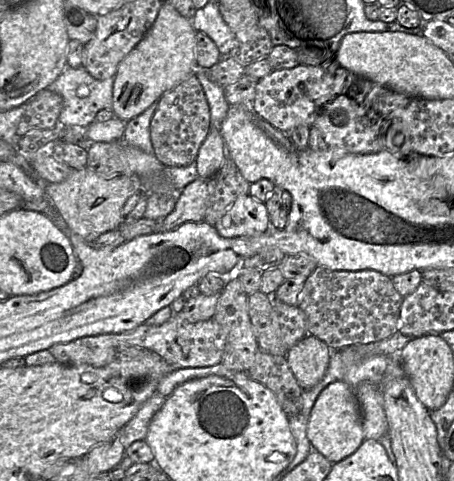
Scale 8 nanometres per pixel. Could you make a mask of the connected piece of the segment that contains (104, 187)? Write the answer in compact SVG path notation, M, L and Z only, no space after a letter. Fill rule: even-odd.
M88 167L72 169L62 182L47 183L46 193L72 231L93 243L101 234L115 230L122 222L122 208L127 199L140 190L139 181L128 175L101 177Z

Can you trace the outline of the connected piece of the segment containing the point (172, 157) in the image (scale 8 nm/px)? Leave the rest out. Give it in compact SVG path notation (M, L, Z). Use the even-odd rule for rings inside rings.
M192 74L161 95L150 122L153 153L166 167L188 166L195 161L198 150L207 137L210 112L207 99L197 77Z

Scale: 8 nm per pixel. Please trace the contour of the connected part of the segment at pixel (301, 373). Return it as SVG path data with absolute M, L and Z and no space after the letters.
M307 335L292 346L287 363L302 390L308 390L324 377L330 360L331 349L321 340Z

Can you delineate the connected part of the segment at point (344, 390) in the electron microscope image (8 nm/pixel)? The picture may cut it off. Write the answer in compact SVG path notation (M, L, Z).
M345 382L330 383L320 392L310 412L307 438L312 449L321 453L332 464L349 457L363 443L362 414L354 390Z

